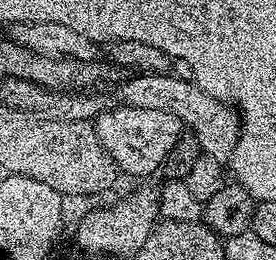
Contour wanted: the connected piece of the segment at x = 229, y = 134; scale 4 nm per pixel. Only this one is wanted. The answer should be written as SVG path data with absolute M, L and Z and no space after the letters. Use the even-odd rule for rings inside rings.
M172 72L130 76L133 78L129 82L126 80L120 86L122 87L120 100L126 105L163 109L175 115L181 120L182 126L195 135L204 156L214 157L222 163L228 162L233 156L237 140L241 138L241 119L238 110L226 102L207 95L188 76L173 76Z

